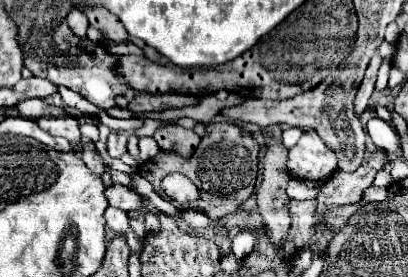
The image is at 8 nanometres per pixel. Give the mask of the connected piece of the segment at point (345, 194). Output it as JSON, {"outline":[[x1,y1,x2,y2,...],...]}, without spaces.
{"outline":[[377,149,371,153,371,161,365,161,365,165,361,165,357,171,353,171,353,173,337,171,329,179,329,183,325,183,323,189,319,189,319,193,317,193,317,201,319,201,317,219,321,221,325,217,325,207,331,203,347,205,347,203,361,201,363,191,373,183,375,175,383,169,385,161,387,161,385,151]]}

